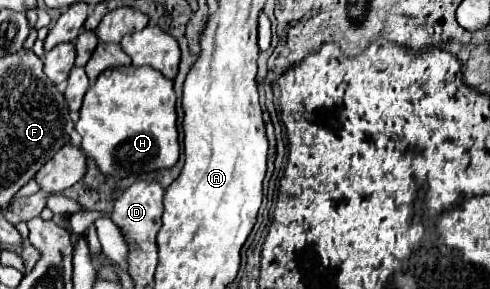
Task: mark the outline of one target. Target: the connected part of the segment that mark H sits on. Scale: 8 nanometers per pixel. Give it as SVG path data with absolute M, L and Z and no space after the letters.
M120 66L102 72L84 96L76 130L82 136L80 148L96 162L104 176L128 178L172 168L178 162L180 150L172 80L144 66Z

